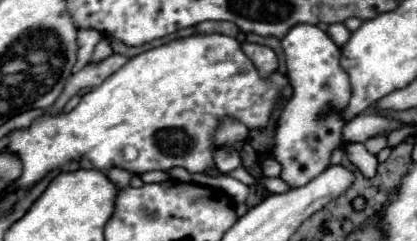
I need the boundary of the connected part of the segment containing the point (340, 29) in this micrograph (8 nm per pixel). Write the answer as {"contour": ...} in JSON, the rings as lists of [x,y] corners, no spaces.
{"contour":[[[331,23],[331,25],[327,25],[327,35],[341,47],[343,43],[347,43],[351,33],[349,33],[349,29],[343,23]]]}

